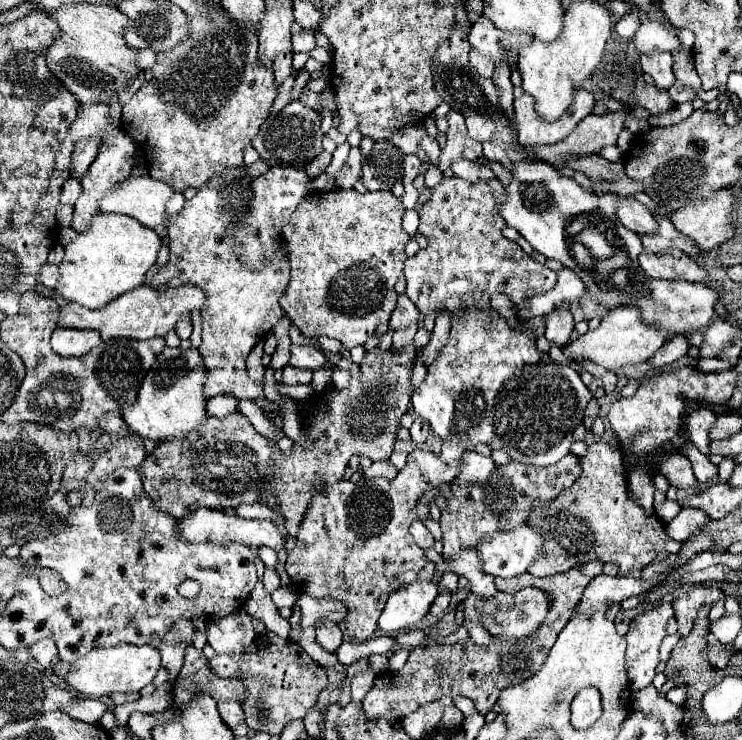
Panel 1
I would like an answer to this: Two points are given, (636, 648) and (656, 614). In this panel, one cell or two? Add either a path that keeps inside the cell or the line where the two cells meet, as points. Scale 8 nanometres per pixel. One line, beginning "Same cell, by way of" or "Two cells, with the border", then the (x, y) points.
Same cell, by way of (646, 630)

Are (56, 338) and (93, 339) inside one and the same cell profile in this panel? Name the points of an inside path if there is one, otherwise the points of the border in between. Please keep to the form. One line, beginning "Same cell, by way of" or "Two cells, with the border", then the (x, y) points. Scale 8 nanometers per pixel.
Same cell, by way of (79, 346)

